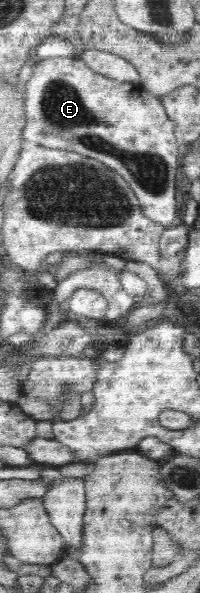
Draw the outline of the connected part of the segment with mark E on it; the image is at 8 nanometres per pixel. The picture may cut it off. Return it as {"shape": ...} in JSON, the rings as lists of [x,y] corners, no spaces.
{"shape":[[[79,57],[43,59],[33,67],[25,85],[27,121],[22,129],[25,141],[35,141],[41,147],[73,151],[105,163],[131,185],[145,216],[165,227],[180,221],[177,216],[175,179],[181,169],[182,147],[174,136],[176,125],[169,119],[162,99],[145,90],[139,82],[121,82],[95,73]]]}

